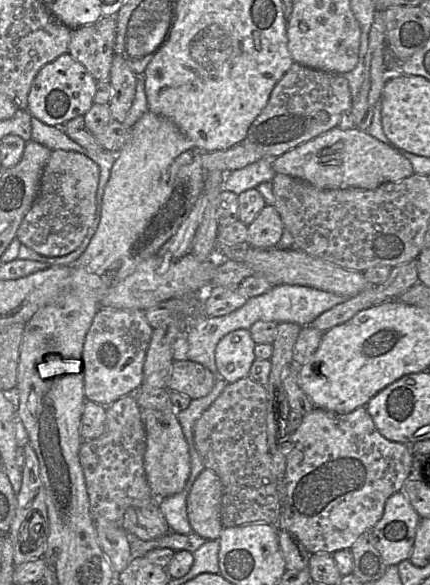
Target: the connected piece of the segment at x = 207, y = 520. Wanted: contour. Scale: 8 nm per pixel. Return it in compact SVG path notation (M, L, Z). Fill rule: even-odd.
M204 468L188 495L187 514L195 533L207 540L219 540L224 526L221 521L223 485L218 475Z

